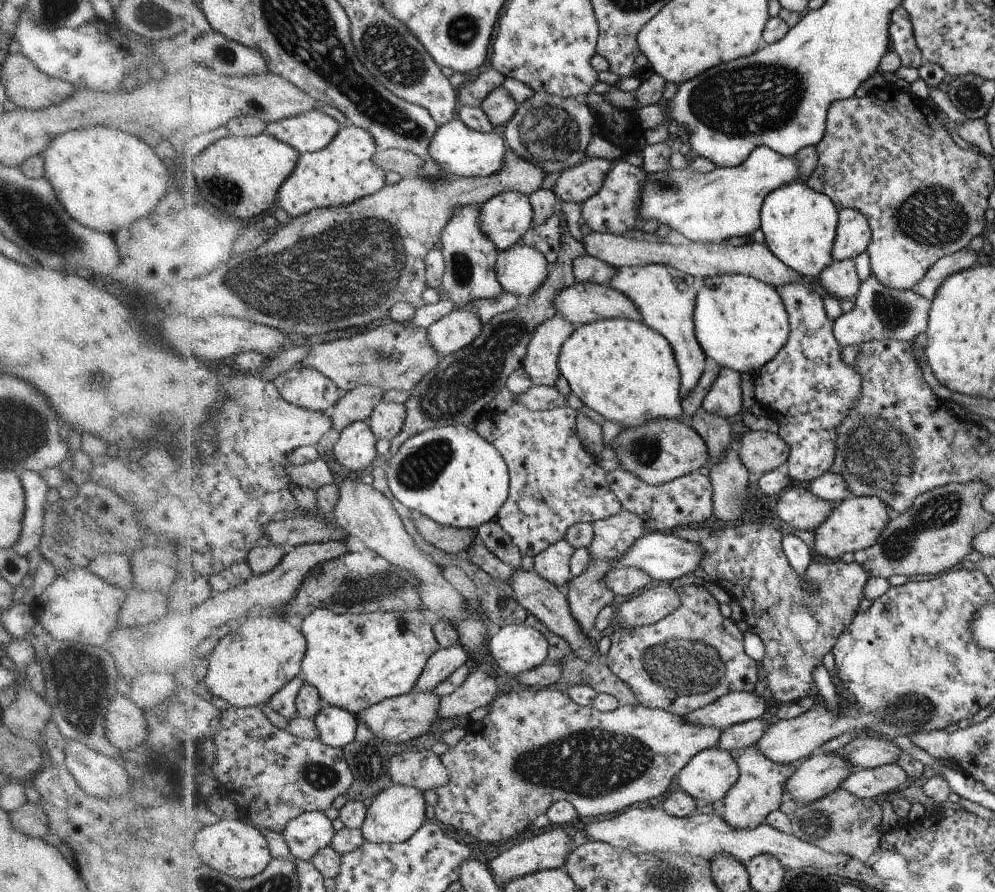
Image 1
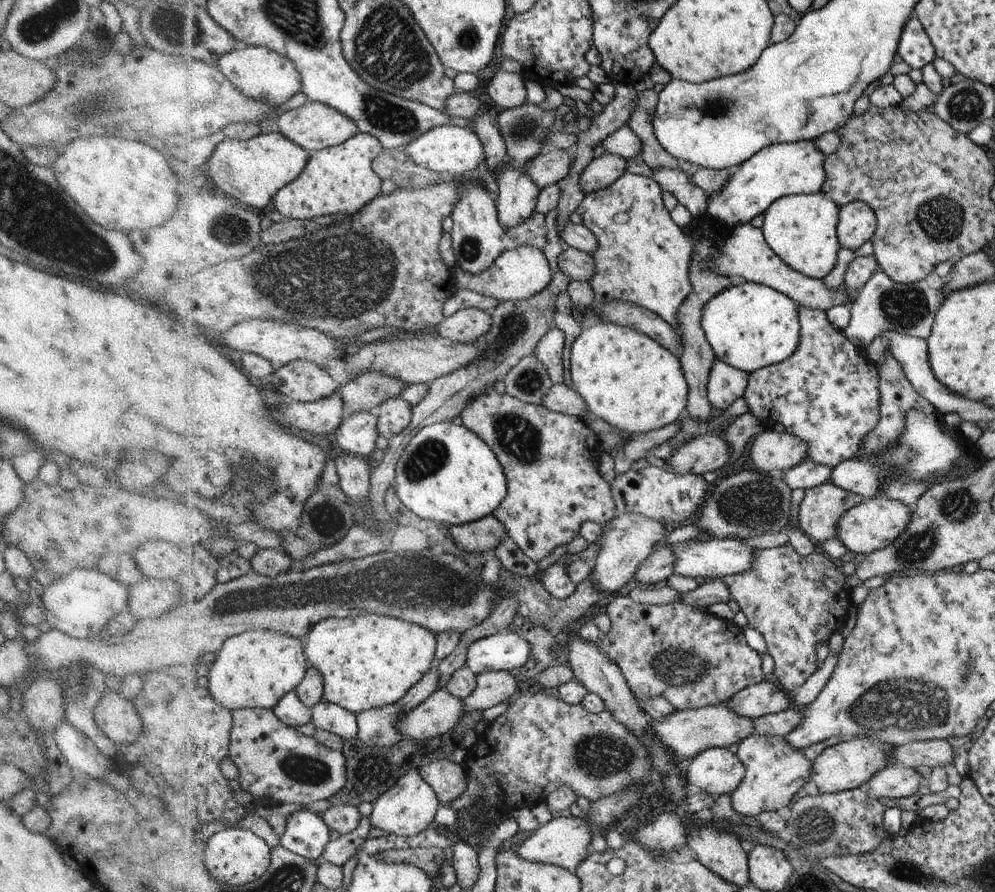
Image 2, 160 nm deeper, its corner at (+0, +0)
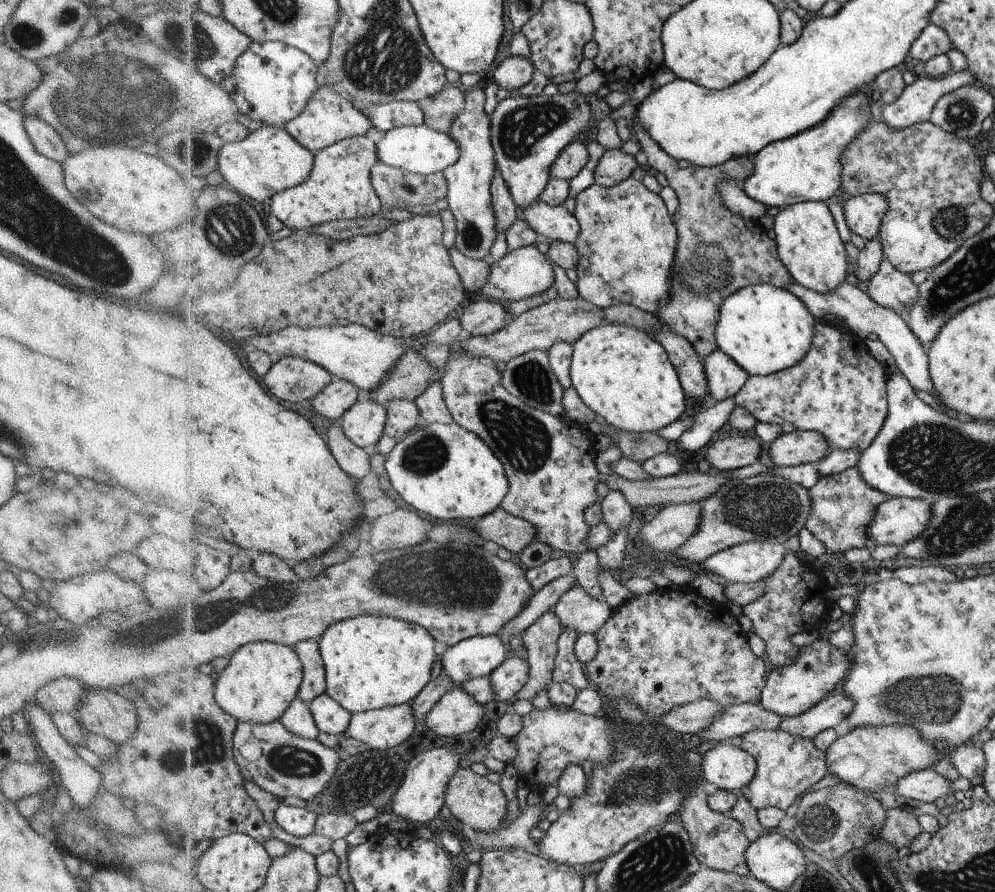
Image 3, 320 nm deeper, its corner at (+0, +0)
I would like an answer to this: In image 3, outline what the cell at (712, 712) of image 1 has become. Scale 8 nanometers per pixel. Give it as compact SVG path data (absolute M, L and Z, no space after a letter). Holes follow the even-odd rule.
M819 637L811 644L801 646L797 658L791 663L773 667L767 678L767 686L762 692L760 704L784 718L802 715L839 689L854 666L852 652L843 651L830 641Z

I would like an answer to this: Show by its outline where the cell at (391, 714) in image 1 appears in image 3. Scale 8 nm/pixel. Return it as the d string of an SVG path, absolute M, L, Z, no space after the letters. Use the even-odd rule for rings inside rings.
M459 686L440 697L426 722L438 736L458 736L473 731L482 714L484 705Z

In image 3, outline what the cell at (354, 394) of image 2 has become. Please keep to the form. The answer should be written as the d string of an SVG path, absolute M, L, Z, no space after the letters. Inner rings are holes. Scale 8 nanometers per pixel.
M410 349L387 381L368 395L385 406L402 399L417 401L432 388L433 379L437 377L438 369L432 366L432 362L422 356L421 351Z

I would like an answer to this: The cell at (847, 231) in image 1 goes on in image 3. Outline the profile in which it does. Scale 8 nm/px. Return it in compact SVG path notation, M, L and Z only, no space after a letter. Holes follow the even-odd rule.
M872 192L851 196L843 204L843 213L848 228L869 241L879 233L889 208L884 195Z

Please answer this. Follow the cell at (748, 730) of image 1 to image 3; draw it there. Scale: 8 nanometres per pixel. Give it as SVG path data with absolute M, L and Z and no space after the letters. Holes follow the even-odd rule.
M837 689L810 711L795 717L784 718L784 724L780 729L796 736L813 739L816 734L846 721L854 708L855 700Z

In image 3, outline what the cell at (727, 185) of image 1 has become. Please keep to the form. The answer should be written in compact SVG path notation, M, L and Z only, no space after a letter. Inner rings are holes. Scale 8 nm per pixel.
M872 83L841 100L823 123L767 144L753 157L753 174L743 184L744 192L767 207L780 209L802 201L828 200L838 194L842 184L844 151L871 122L871 95L876 100L877 92Z

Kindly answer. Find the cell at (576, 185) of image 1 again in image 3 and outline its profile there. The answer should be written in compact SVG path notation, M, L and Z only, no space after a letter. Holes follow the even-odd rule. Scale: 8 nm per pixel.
M620 149L606 151L594 171L595 183L611 187L624 182L636 170L635 155Z

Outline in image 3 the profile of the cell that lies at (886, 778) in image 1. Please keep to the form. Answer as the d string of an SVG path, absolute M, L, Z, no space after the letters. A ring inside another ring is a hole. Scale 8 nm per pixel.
M934 768L911 773L901 779L892 789L892 792L902 799L912 798L920 802L934 802L938 798L945 799L948 794L952 794L952 791L952 781L938 774Z

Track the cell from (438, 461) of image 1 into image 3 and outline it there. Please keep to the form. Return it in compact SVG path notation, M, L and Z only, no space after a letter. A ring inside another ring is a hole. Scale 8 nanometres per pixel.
M454 422L449 425L434 423L427 427L422 427L421 424L404 440L397 443L387 456L384 466L389 473L392 485L408 504L424 514L430 514L434 518L447 522L490 515L492 511L500 507L500 503L510 491L505 468L492 448L481 437L476 436L476 433Z

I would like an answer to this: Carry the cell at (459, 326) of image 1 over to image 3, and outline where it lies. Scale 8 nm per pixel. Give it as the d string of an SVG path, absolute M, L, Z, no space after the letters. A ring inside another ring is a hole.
M478 300L461 309L464 336L492 335L506 324L506 308L496 300Z

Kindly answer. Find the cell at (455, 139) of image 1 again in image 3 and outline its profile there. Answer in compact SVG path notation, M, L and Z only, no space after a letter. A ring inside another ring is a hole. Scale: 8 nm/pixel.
M427 124L393 128L378 144L382 162L422 175L443 171L459 159L459 145L456 144L455 138L450 133L436 131Z

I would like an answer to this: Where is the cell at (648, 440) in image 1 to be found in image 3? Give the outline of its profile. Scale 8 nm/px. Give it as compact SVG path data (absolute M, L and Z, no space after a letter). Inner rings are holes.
M734 432L729 437L710 443L705 457L714 471L734 472L736 469L760 462L764 449L754 436Z

